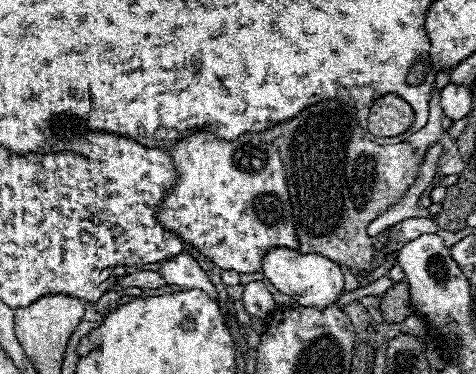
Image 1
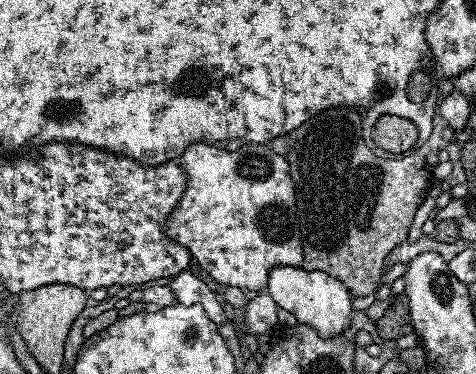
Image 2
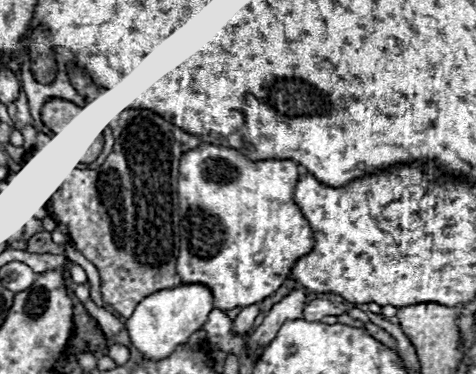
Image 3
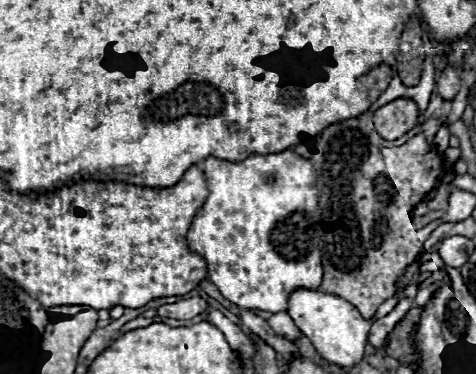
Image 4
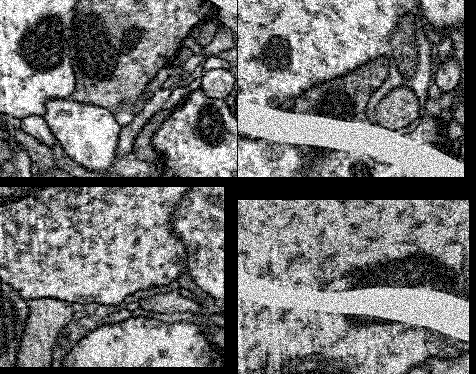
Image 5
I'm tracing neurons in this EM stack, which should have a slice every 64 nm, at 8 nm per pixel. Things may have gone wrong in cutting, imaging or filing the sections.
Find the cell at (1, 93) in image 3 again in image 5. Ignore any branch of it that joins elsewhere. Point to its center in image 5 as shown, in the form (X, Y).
(448, 77)

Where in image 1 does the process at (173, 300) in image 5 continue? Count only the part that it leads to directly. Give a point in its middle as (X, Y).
(147, 280)

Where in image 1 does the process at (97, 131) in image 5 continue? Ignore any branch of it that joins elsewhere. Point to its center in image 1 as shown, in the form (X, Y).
(315, 282)

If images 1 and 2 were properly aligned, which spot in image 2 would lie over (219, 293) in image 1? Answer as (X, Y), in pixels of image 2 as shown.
(219, 307)

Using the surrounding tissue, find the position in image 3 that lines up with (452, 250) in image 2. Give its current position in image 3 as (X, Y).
(32, 262)

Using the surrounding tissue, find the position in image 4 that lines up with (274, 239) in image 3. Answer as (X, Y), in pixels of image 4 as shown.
(219, 240)

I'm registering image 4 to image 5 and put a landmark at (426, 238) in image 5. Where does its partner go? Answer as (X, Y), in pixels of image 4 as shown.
(200, 69)

